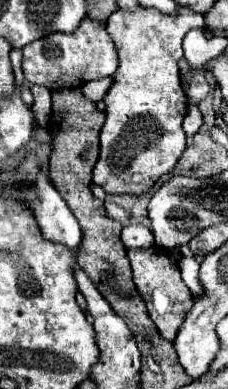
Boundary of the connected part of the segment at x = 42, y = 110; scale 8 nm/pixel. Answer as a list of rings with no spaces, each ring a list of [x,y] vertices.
[[[31,86],[31,92],[33,92],[33,116],[35,116],[35,122],[39,126],[45,126],[49,122],[49,116],[51,116],[51,92],[47,88],[41,88],[41,86]]]

